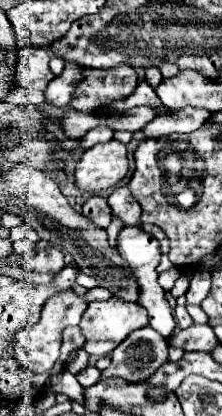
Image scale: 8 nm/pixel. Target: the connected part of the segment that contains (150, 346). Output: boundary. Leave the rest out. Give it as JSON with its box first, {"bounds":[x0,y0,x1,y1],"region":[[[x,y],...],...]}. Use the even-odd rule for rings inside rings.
{"bounds":[103,325,167,381],"region":[[[151,325],[131,333],[111,353],[111,365],[103,377],[123,377],[127,381],[149,379],[163,363],[167,363],[167,341]]]}

